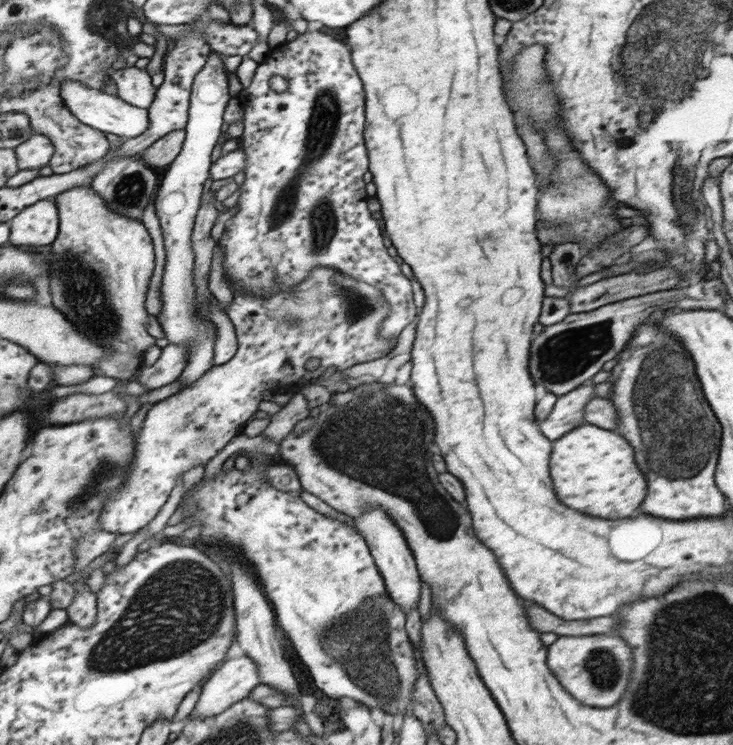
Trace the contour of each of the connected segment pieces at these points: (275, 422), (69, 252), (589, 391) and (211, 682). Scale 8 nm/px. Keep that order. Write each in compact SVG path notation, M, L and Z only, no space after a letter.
M301 393L295 395L281 411L272 416L272 422L262 434L276 444L283 444L294 431L294 426L315 412L310 410L310 402L307 402L306 396Z
M93 186L72 188L56 197L56 200L60 205L61 232L51 251L54 262L50 272L56 308L60 308L76 324L76 328L84 328L88 336L96 336L96 340L112 344L116 353L110 353L108 360L100 364L104 374L115 379L134 379L144 368L146 352L158 344L158 340L148 330L152 320L148 312L148 292L158 268L154 238L142 220L114 212Z
M587 382L557 398L551 415L539 422L548 440L558 440L566 432L586 424L586 407L594 397L595 385Z
M245 654L222 664L207 680L191 720L218 716L232 708L262 684L262 673L254 658Z

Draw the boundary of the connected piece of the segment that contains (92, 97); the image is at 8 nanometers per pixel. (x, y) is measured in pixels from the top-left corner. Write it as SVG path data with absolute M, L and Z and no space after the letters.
M64 80L62 92L68 107L72 109L73 113L76 113L76 116L80 117L80 120L105 133L111 132L121 137L133 139L148 132L152 126L150 109L134 106L122 97L108 94L103 89L90 88L84 81Z

